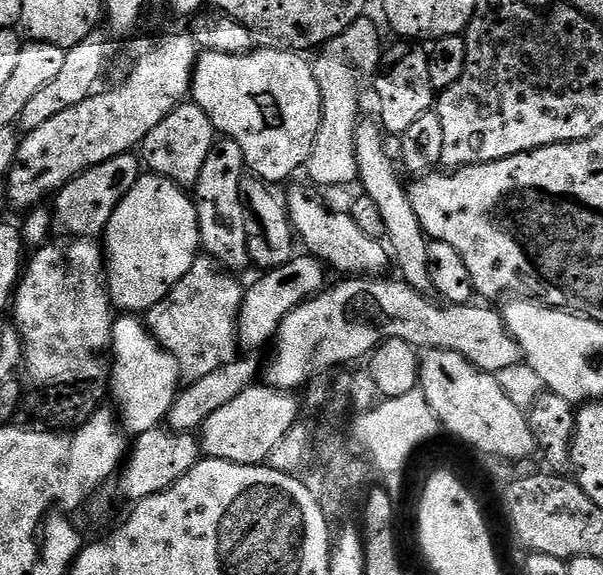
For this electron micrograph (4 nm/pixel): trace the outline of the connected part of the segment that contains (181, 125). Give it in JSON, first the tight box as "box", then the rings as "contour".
{"box":[139,101,219,188],"contour":[[[186,101],[171,112],[147,137],[139,148],[140,158],[144,166],[154,175],[162,175],[175,181],[180,187],[192,188],[199,181],[199,173],[203,173],[203,164],[207,162],[207,153],[211,153],[219,132],[213,128],[207,113],[199,109],[197,104]]]}

